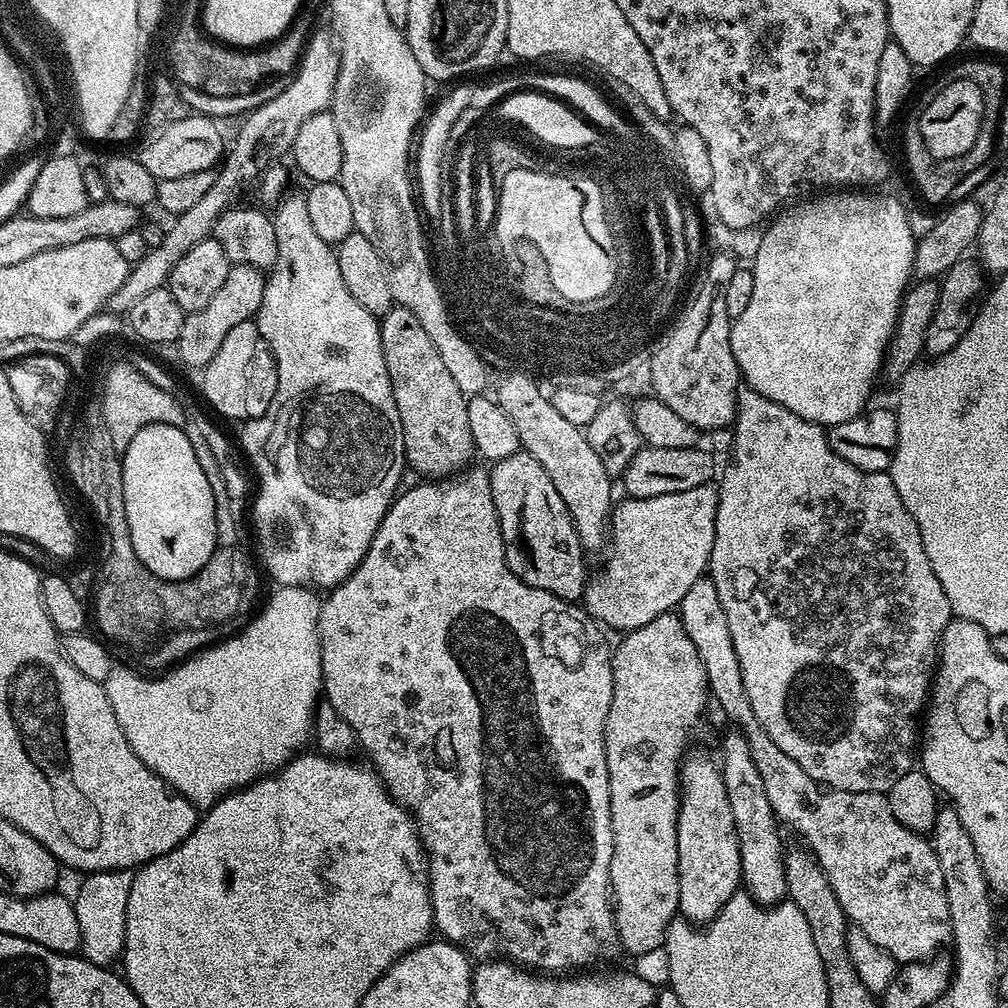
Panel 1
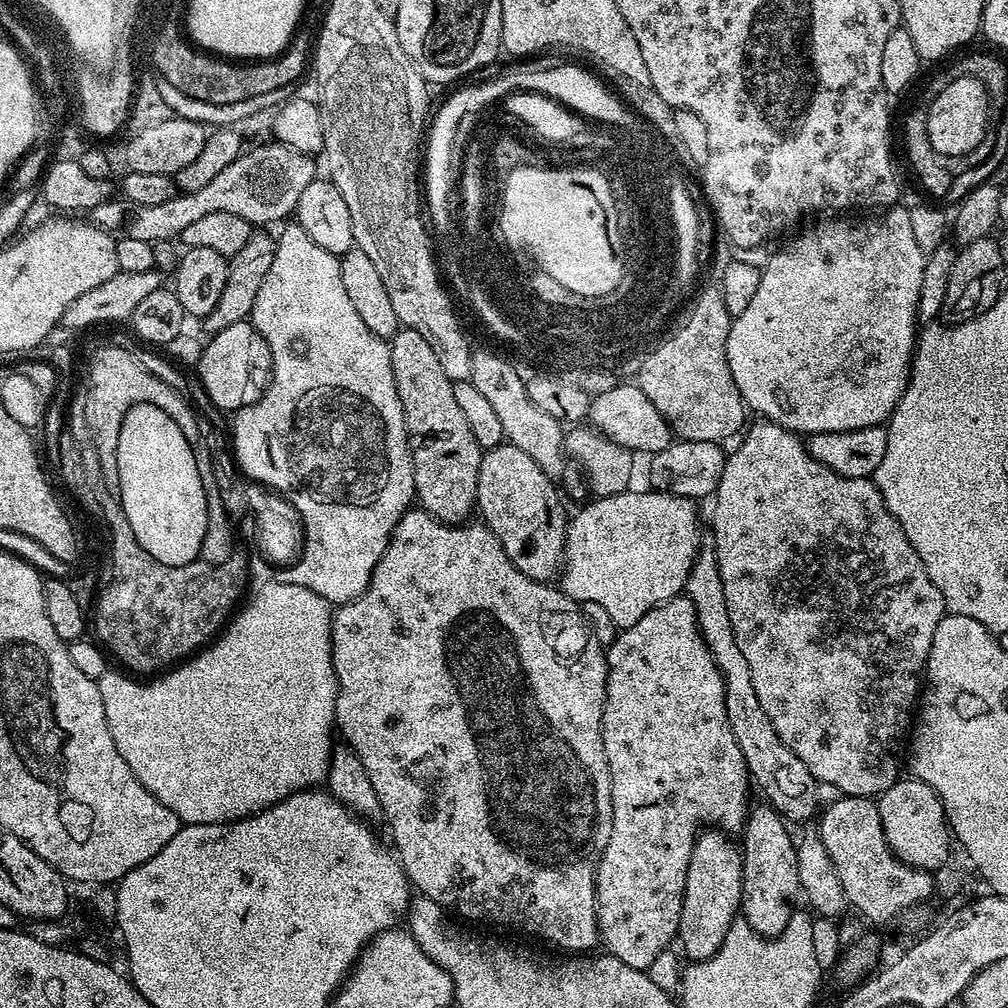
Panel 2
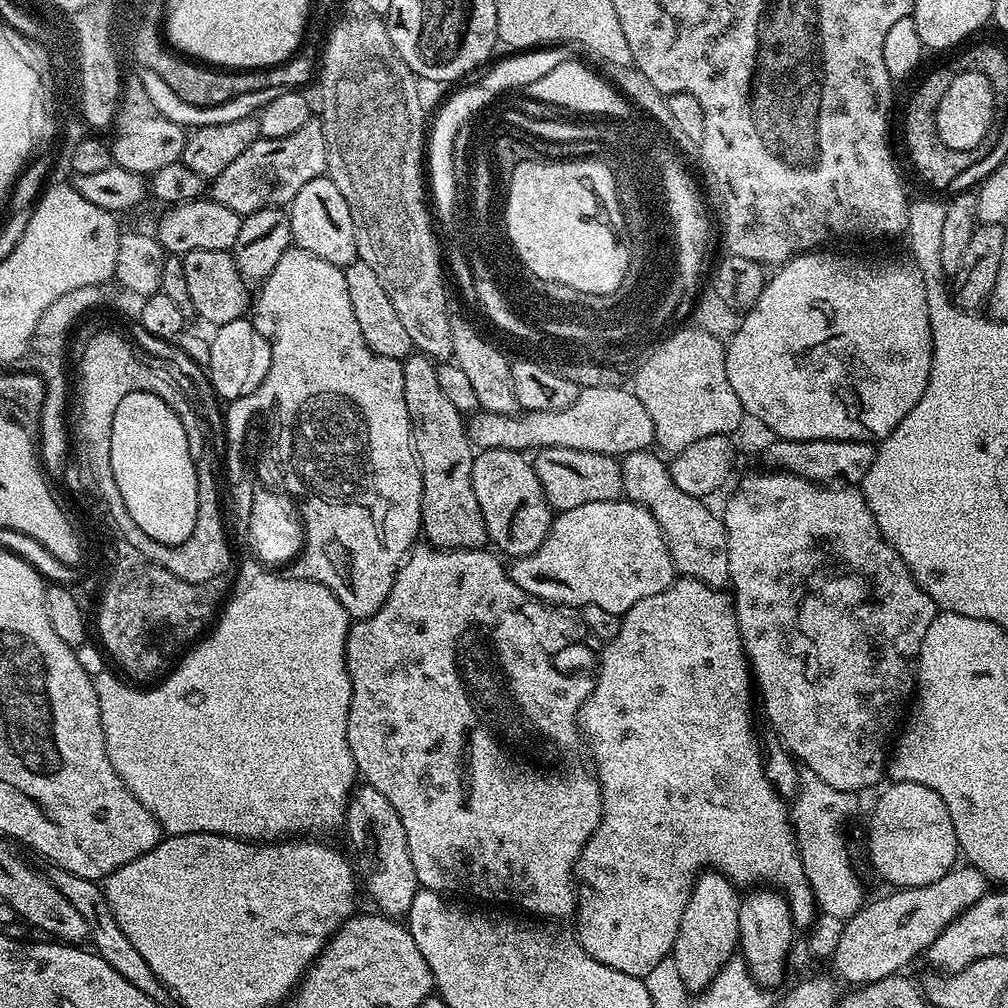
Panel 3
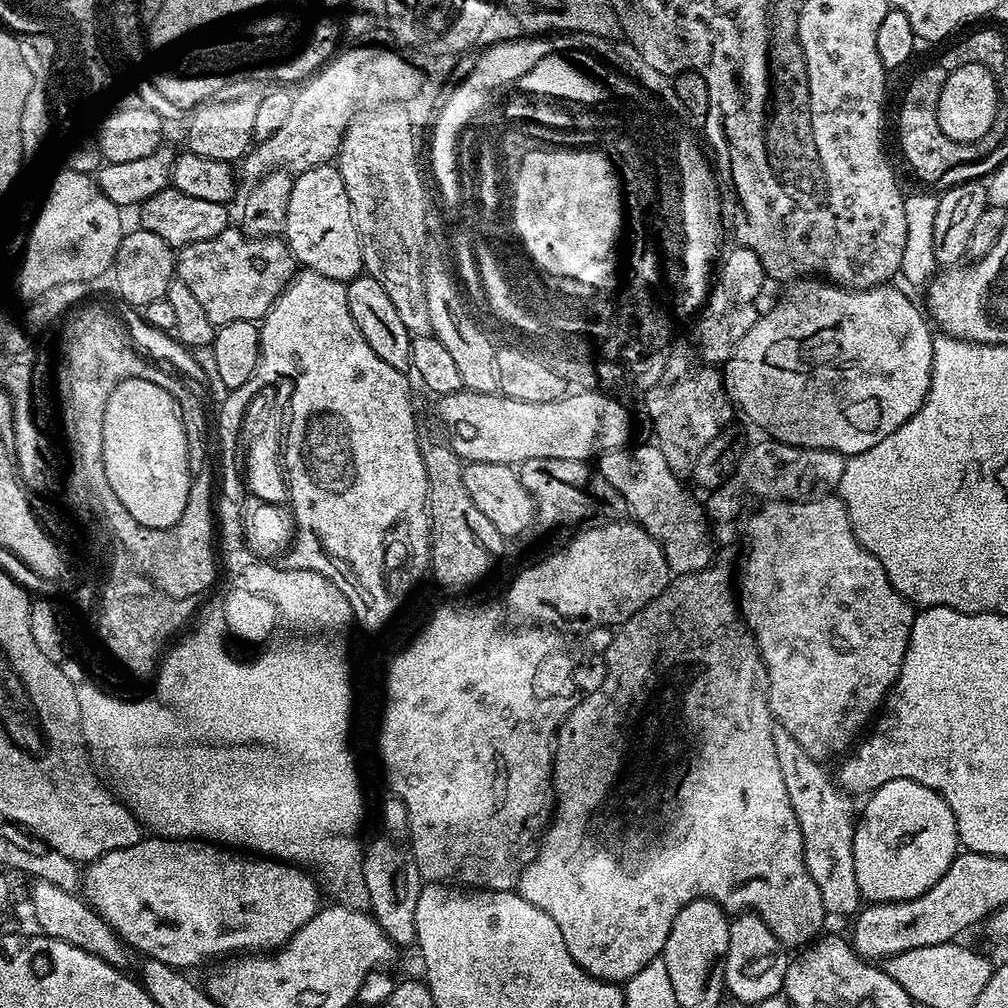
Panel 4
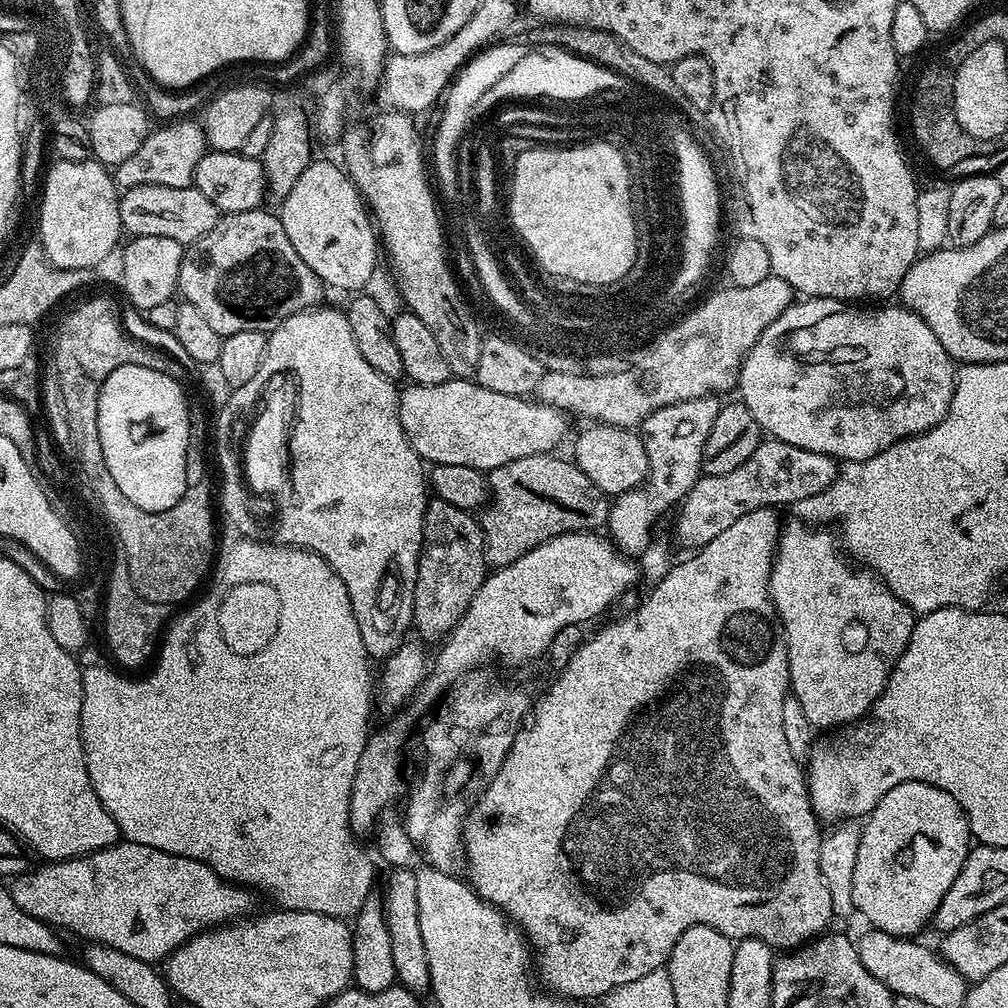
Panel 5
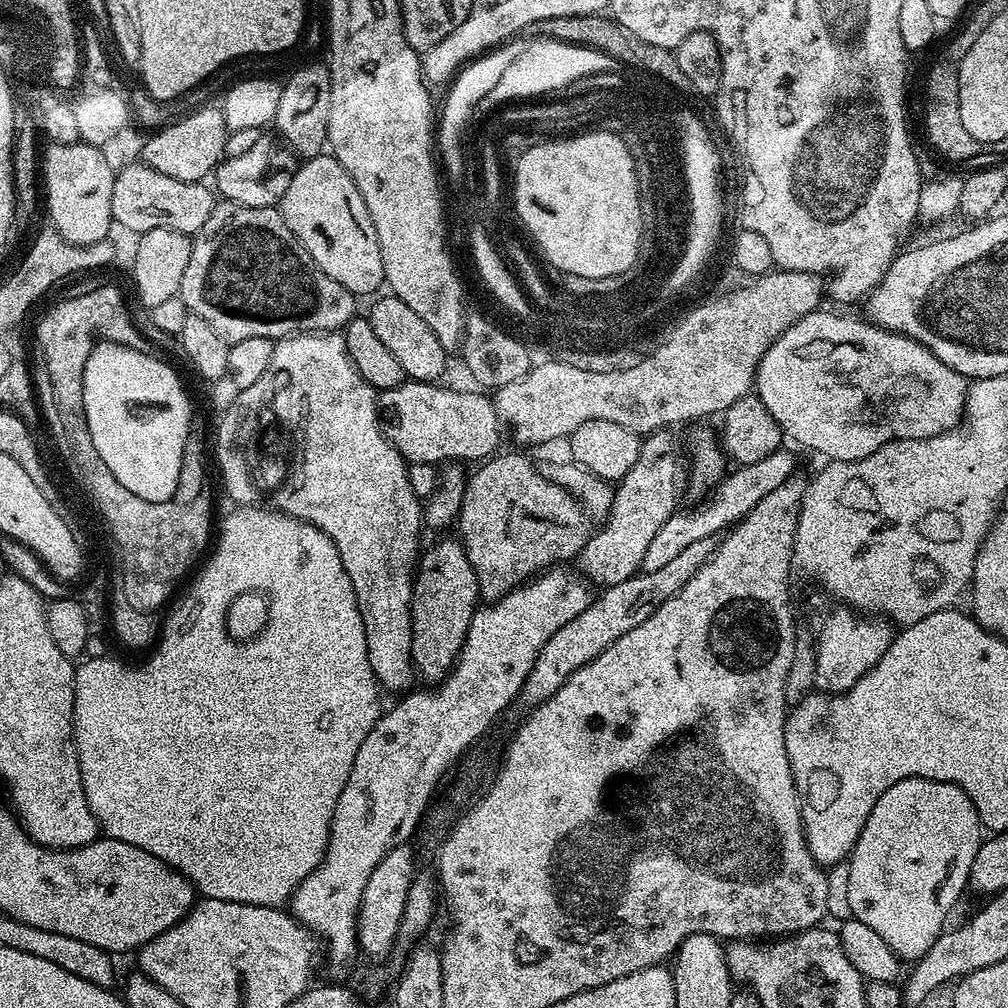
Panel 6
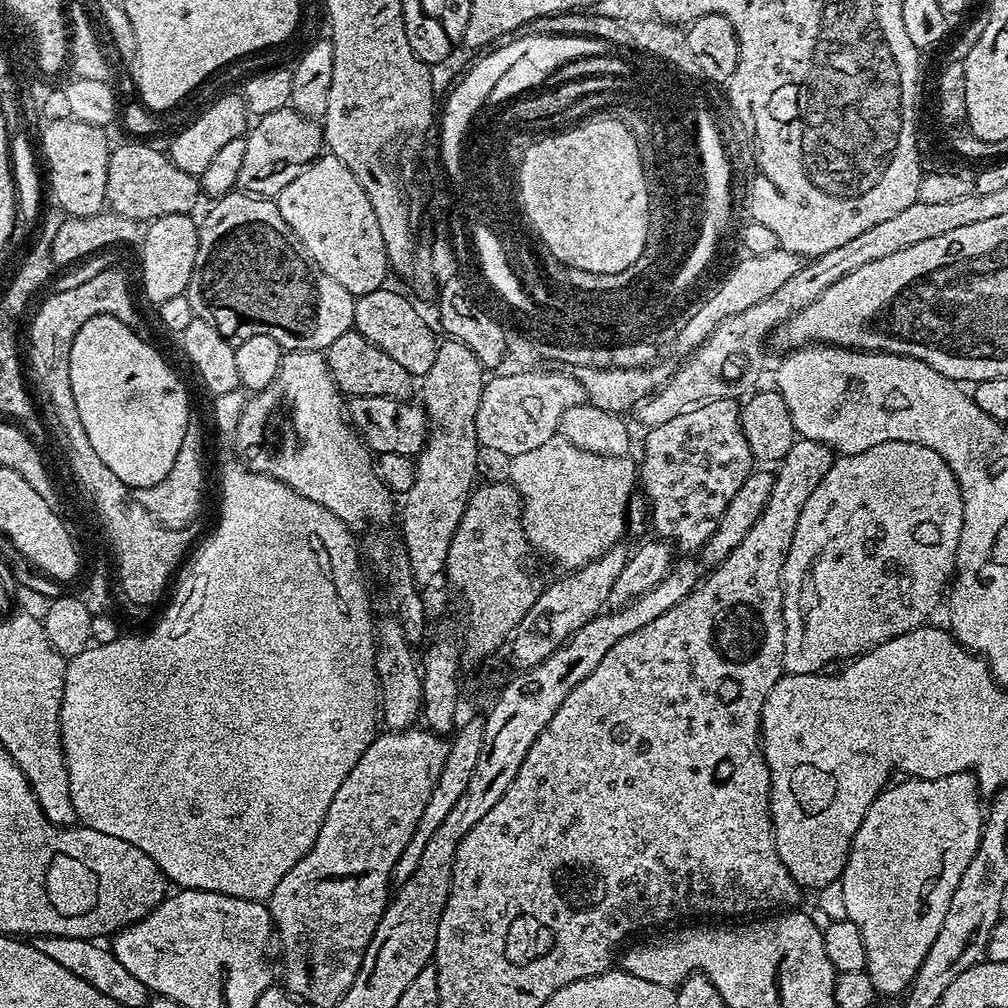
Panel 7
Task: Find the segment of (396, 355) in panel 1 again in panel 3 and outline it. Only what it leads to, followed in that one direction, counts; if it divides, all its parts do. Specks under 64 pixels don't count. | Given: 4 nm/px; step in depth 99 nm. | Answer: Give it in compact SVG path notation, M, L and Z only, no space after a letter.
M413 354L402 362L402 394L406 394L406 410L412 423L412 447L416 450L416 458L420 462L422 474L422 536L433 548L483 548L489 543L486 522L482 518L482 506L478 506L478 498L474 498L472 485L472 457L474 445L468 438L465 417L454 410L442 394L438 386L435 361L430 356Z

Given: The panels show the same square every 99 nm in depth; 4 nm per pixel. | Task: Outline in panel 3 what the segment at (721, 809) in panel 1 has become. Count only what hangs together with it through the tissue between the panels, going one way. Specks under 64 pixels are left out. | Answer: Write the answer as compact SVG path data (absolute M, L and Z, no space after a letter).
M705 870L696 878L678 926L678 938L670 953L670 959L674 966L678 966L678 974L682 982L686 982L689 993L699 994L708 988L737 951L740 939L738 910L742 896L736 892L739 892L737 885L715 870Z

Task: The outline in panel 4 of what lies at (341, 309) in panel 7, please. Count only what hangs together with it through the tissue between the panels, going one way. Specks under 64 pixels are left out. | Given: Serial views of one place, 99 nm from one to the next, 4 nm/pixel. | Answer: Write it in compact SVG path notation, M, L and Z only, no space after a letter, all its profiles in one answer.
M236 226L206 242L194 242L179 249L176 276L194 294L217 326L230 322L263 321L272 305L292 283L298 265L283 239L275 236L248 236Z

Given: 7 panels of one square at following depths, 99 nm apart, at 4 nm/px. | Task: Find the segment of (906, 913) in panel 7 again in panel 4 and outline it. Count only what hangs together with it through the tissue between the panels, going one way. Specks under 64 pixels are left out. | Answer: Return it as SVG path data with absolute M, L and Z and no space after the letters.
M898 778L894 782L886 782L886 786L882 786L877 792L871 793L867 800L868 805L862 808L862 815L859 817L856 833L854 834L854 870L858 874L858 886L860 887L861 897L865 901L874 904L897 904L900 901L914 900L926 894L950 870L950 866L955 862L958 855L958 849L961 847L960 835L956 829L956 819L950 810L950 806L934 790L930 790L926 786L906 778Z

